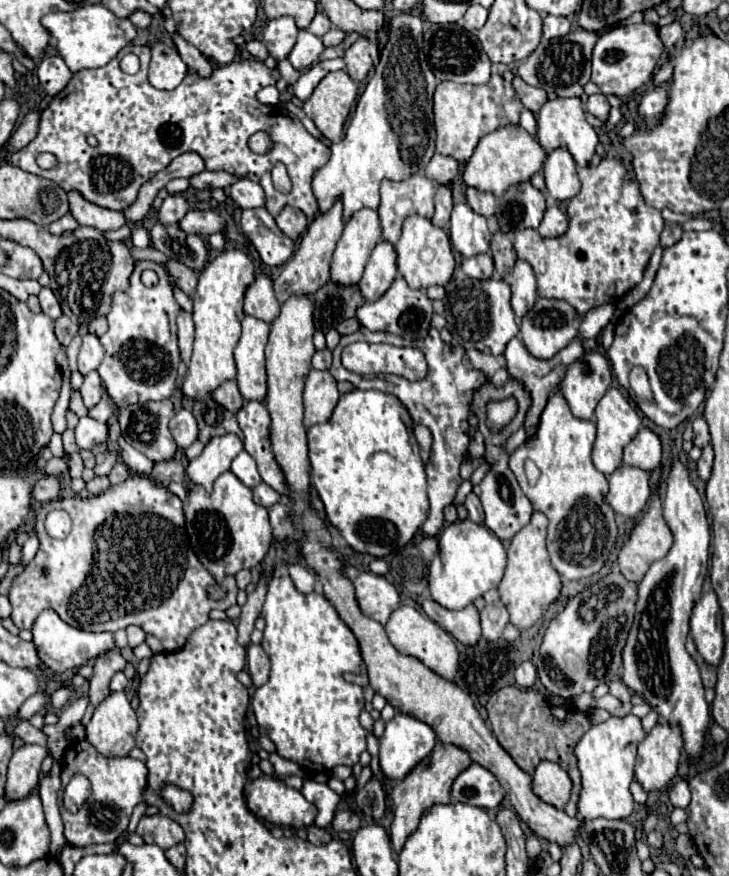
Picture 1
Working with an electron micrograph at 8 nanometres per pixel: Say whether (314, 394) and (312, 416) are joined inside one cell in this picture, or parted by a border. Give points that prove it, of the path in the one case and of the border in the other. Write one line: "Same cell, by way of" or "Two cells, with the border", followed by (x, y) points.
Same cell, by way of (309, 406)

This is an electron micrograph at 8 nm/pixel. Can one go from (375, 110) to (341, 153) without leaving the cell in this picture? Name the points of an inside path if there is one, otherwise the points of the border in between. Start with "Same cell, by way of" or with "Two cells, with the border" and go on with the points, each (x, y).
Same cell, by way of (367, 136)

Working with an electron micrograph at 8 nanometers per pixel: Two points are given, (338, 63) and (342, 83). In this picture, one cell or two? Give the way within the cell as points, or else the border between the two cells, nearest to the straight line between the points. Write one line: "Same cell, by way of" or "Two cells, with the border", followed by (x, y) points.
Two cells, with the border (304, 103), (310, 99), (316, 86), (318, 86), (326, 74), (345, 69)

